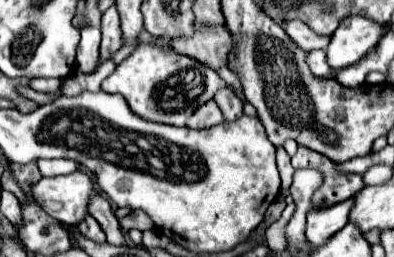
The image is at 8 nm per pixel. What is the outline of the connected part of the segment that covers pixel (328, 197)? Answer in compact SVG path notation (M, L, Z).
M330 163L328 167L322 169L322 177L324 177L324 181L314 191L314 197L312 197L312 207L316 207L316 209L336 205L338 201L346 201L364 187L362 175L342 173L336 169L334 163Z

